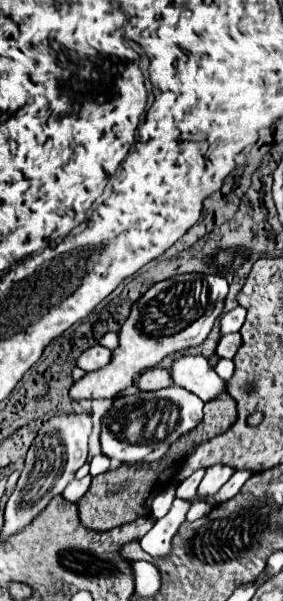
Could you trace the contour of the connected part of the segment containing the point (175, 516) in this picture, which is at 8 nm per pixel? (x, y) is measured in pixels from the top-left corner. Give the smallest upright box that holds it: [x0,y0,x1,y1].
[140,499,190,559]

